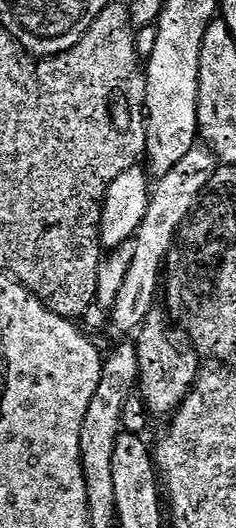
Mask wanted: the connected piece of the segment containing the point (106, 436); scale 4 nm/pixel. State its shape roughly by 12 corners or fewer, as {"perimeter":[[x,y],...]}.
{"perimeter":[[138,348],[105,356],[81,429],[92,493],[112,493],[124,401],[135,394]]}

